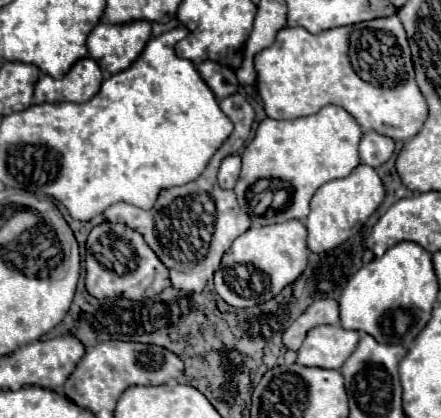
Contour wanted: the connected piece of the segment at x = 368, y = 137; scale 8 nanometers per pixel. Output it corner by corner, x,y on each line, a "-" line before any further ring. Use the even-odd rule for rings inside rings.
366,131
360,141
360,161
376,169
392,157
394,147
394,139
384,137
376,131

